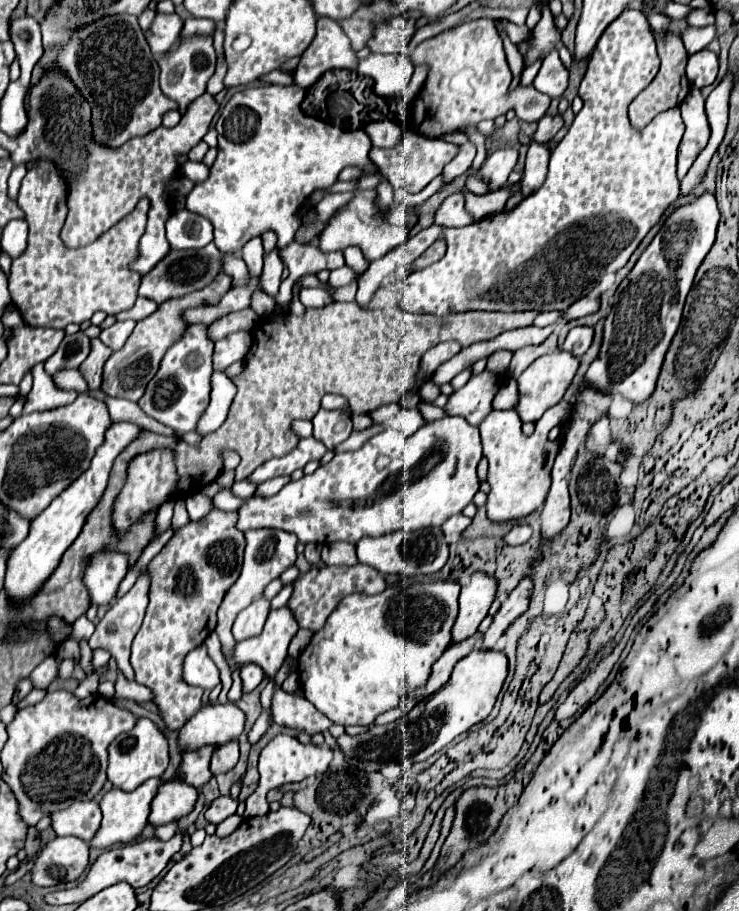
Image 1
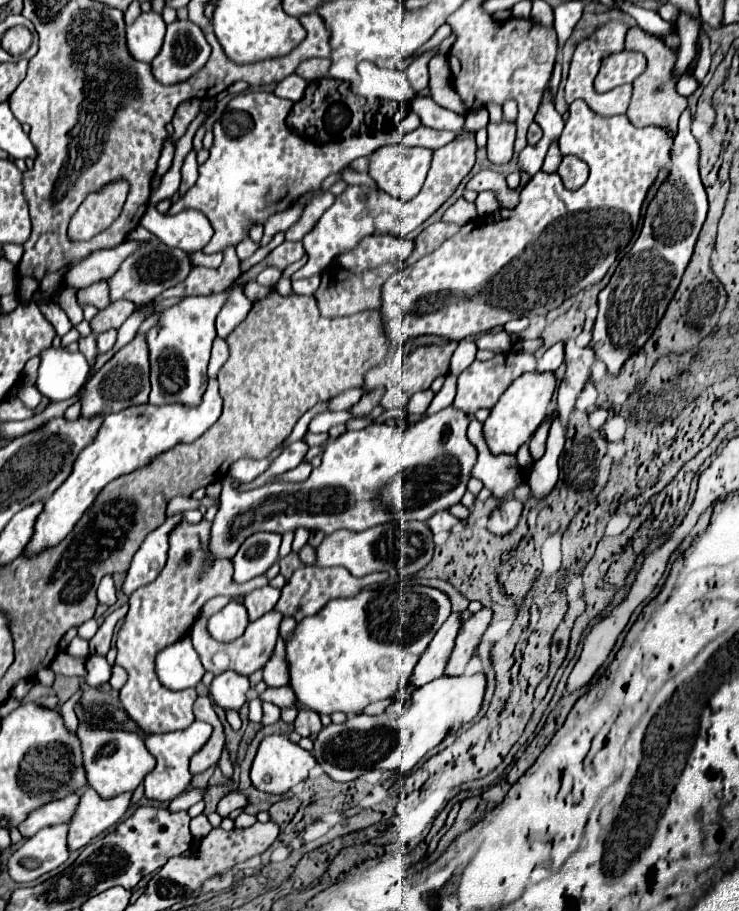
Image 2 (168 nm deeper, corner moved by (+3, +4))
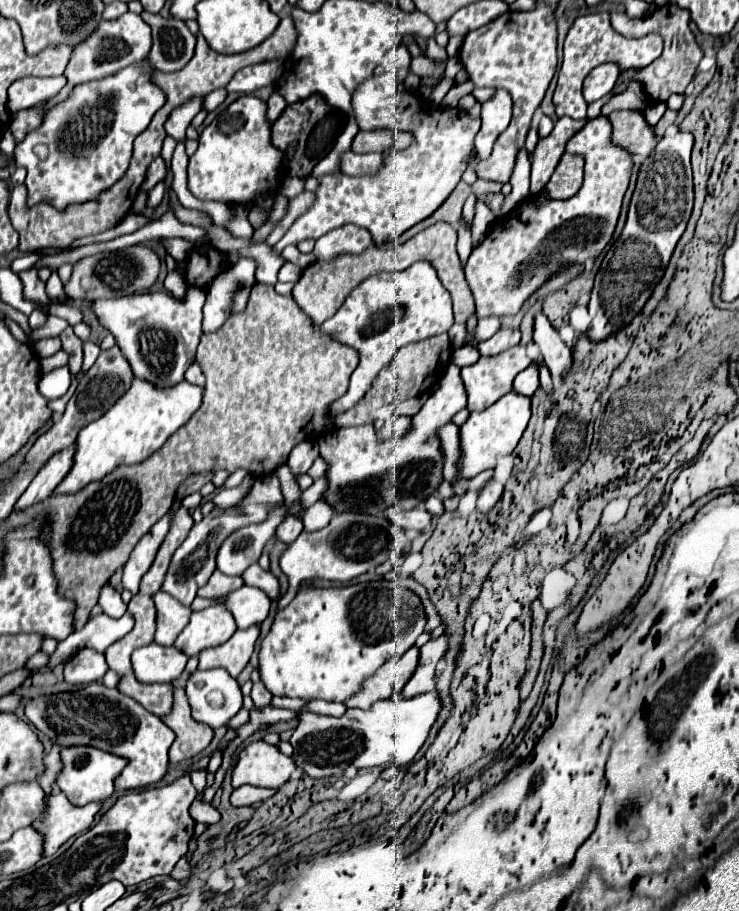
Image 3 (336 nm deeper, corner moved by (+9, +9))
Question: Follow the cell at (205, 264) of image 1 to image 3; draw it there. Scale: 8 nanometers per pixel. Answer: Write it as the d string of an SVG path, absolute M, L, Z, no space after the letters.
M131 245L119 251L105 251L93 257L85 257L73 267L71 281L65 285L65 293L75 301L97 301L97 299L117 299L135 295L139 291L147 291L159 277L161 257L145 247Z

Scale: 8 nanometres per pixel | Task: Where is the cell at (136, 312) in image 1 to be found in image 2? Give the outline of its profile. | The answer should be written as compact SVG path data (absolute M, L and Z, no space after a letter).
M117 300L115 304L109 304L107 308L99 310L99 314L89 322L93 334L101 334L107 330L117 330L121 328L121 324L131 316L135 304L127 302L127 300Z

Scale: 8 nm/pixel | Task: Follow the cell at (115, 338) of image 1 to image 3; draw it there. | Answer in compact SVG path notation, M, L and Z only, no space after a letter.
M87 341L85 343L85 347L83 347L83 351L85 351L85 361L83 361L83 369L87 371L93 363L95 363L95 359L97 359L97 355L101 353L101 347L97 345L97 343L93 343L93 341Z

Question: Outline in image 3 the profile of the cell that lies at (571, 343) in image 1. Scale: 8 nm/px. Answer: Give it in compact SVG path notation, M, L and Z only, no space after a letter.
M535 359L525 371L521 371L513 381L513 391L521 395L533 395L535 389L539 387L539 371L537 371L539 365L541 365L541 359Z

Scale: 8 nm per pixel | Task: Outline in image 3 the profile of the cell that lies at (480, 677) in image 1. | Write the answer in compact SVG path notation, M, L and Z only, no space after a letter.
M437 691L421 693L409 699L399 697L399 699L377 701L369 709L347 709L343 717L303 711L297 715L299 725L289 739L293 745L293 759L297 767L303 767L305 773L313 779L331 775L339 777L349 765L363 769L363 767L381 767L395 761L395 765L401 767L409 763L423 747L431 727L439 719L439 713L441 713L441 699Z

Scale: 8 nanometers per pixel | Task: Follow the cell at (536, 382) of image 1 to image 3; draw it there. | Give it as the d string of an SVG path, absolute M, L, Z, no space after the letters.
M511 391L509 395L503 395L501 399L497 399L497 403L493 403L485 411L479 411L479 413L473 411L471 417L461 425L463 459L459 463L461 467L459 477L463 479L475 477L485 469L493 469L501 457L513 453L529 419L531 419L531 397L517 395L515 391Z

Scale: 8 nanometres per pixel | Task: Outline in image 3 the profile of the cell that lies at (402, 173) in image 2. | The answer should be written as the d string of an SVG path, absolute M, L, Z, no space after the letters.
M347 151L341 159L341 171L347 175L373 175L377 167L381 167L381 159L385 159L383 153L353 153Z

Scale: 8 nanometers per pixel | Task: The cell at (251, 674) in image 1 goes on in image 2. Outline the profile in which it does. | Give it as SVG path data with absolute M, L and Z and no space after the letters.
M223 672L215 676L209 686L209 696L225 712L229 710L239 712L241 706L247 702L247 692L249 680L245 676L239 676L237 672Z

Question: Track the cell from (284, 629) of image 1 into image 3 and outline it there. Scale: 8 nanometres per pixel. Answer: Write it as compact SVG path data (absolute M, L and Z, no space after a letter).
M253 625L249 629L237 629L229 641L217 647L209 647L199 653L199 669L213 669L223 667L229 671L231 677L237 677L245 665L249 663L255 643L259 639L261 625Z

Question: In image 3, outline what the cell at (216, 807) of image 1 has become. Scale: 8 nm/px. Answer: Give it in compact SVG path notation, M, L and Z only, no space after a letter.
M245 785L245 787L237 787L237 789L231 793L231 805L233 805L233 807L255 805L255 803L261 803L261 801L269 799L271 795L275 795L273 789L259 789L259 787Z

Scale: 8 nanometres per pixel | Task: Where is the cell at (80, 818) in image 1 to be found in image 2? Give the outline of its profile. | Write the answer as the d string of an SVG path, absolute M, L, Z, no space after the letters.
M69 794L69 796L61 798L61 800L53 800L49 804L43 804L39 808L31 810L27 814L27 818L17 826L21 836L27 840L27 838L31 838L35 832L39 832L45 826L67 822L71 818L71 812L75 812L77 800L79 800L79 796Z

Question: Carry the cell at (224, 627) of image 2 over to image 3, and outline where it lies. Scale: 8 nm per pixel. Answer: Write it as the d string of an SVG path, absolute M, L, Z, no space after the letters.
M213 605L193 611L189 625L179 633L175 645L185 655L193 657L207 647L225 643L235 633L235 619L223 605Z

